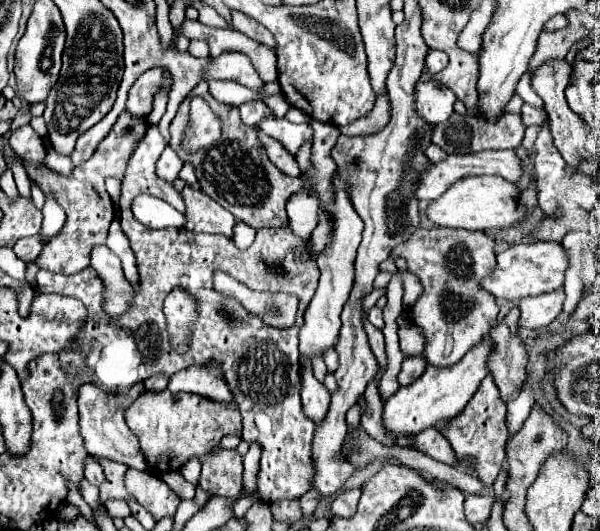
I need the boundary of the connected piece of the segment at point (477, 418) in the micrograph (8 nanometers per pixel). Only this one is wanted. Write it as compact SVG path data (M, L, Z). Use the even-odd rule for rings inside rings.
M487 375L483 379L483 383L479 385L479 391L467 403L467 407L455 419L447 421L449 431L445 431L445 423L437 423L437 427L447 437L447 441L451 443L451 447L459 459L465 459L465 457L475 459L473 465L465 467L465 471L473 477L479 477L487 485L491 485L495 481L495 477L501 471L503 461L505 461L505 443L509 437L507 427L505 427L505 413L507 413L507 403L501 399L499 389L493 383L493 377Z

